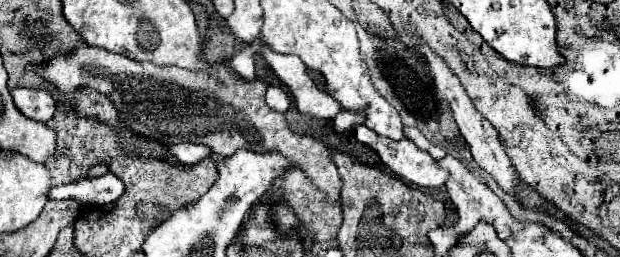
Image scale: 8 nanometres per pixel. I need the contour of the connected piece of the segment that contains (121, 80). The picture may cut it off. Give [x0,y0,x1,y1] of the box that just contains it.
[37,43,341,203]

